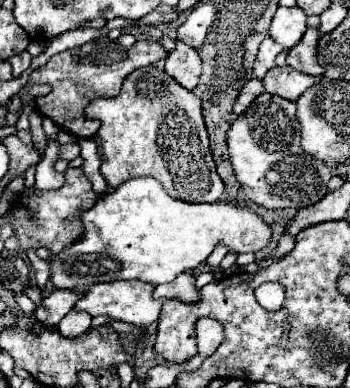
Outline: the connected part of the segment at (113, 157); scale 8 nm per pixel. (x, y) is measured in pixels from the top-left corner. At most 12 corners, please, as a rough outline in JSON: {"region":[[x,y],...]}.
{"region":[[157,66],[91,100],[109,188],[219,202],[201,100]]}

